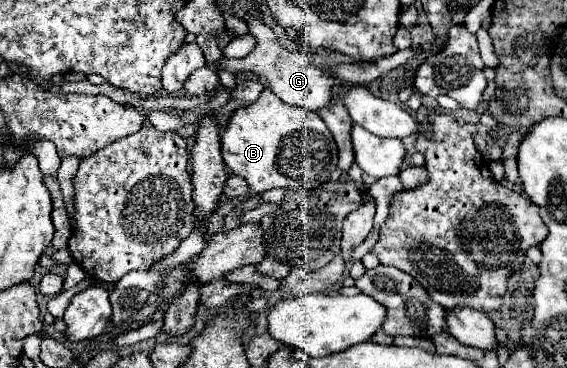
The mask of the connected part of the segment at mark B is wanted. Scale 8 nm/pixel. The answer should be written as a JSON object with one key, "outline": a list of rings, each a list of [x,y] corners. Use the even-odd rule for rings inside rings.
{"outline":[[[268,87],[254,103],[238,107],[230,115],[222,131],[222,155],[226,169],[248,181],[250,195],[274,187],[320,187],[336,169],[338,161],[336,143],[322,117],[308,109],[286,105]]]}

